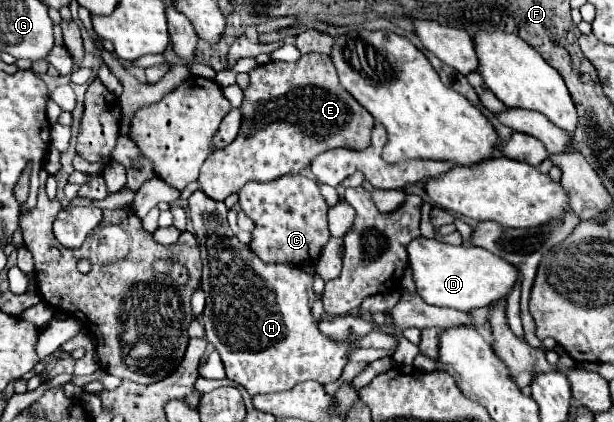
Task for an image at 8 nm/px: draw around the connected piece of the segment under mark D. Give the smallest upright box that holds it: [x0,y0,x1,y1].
[408,235,518,311]

